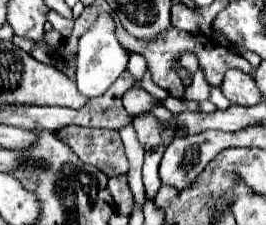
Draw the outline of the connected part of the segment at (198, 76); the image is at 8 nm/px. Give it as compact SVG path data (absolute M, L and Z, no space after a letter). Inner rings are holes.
M199 68L193 76L193 82L185 88L183 96L179 98L181 102L187 102L187 100L207 100L209 96L209 84L205 82L205 74L203 74L203 68Z

